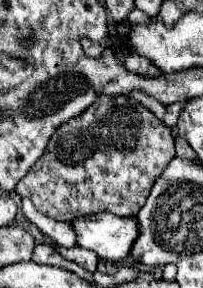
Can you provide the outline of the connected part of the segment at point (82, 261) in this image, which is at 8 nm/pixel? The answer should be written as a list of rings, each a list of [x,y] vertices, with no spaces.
[[[53,246],[63,258],[67,258],[67,260],[73,260],[73,262],[77,262],[79,266],[83,266],[85,270],[89,270],[89,272],[95,272],[95,268],[97,268],[97,254],[95,252],[91,252],[91,250],[85,250],[85,248],[81,248],[81,246],[75,246],[75,248],[63,248],[63,246]]]

